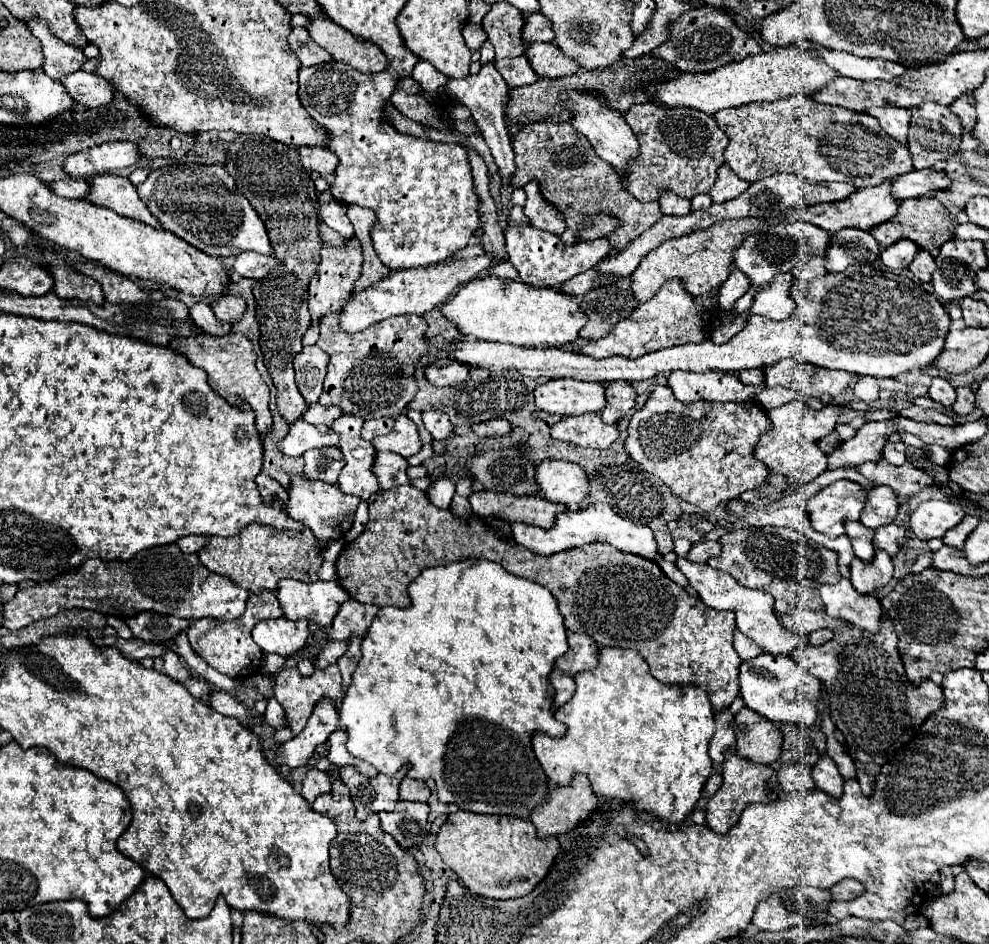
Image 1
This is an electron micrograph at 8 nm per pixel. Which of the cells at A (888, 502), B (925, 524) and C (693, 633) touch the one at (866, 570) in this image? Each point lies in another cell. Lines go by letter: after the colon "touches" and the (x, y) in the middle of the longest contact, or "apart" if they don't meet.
A: apart
B: apart
C: apart

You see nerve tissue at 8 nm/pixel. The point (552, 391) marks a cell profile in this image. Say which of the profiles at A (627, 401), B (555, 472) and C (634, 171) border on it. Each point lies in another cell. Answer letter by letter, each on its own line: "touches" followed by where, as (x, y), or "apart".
A: touches (605, 397)
B: apart
C: apart

